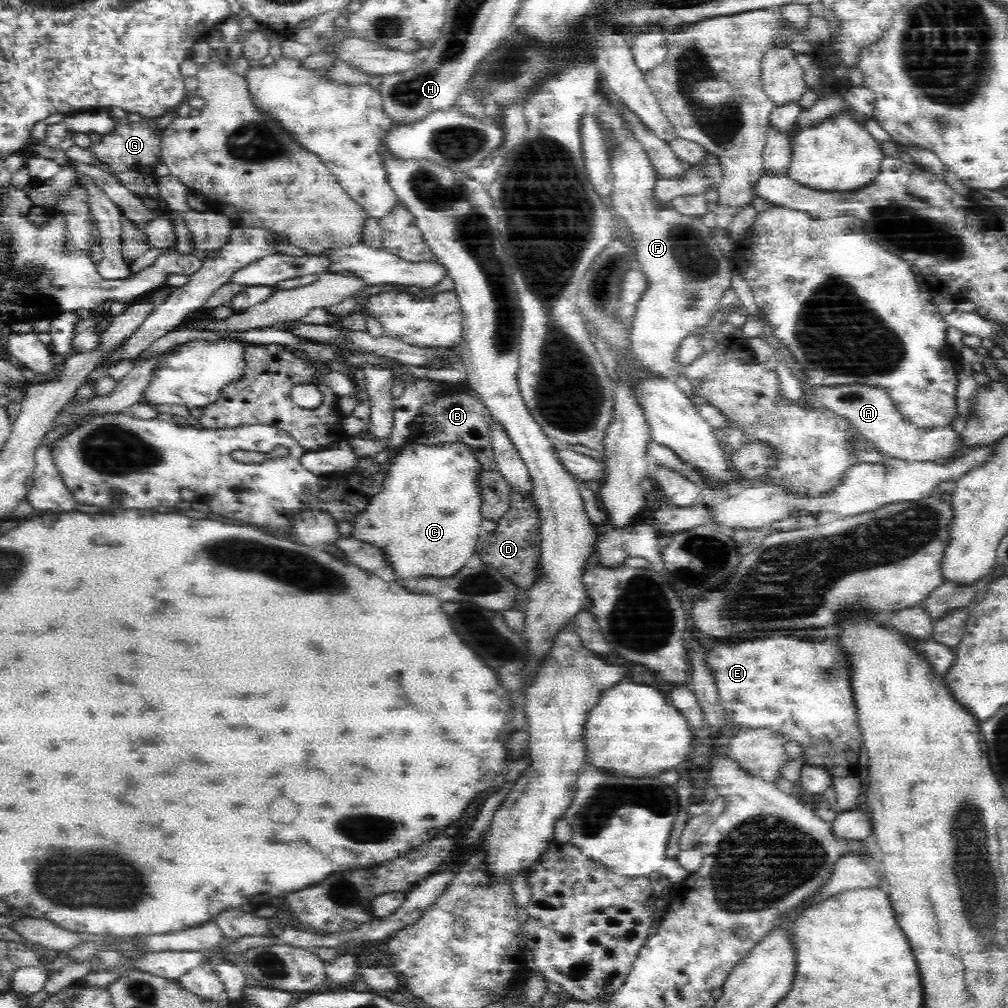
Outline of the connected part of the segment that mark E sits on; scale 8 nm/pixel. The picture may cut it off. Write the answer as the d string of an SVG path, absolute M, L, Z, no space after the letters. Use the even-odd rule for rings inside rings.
M844 635L838 636L838 638L832 638L832 640L822 640L822 642L806 642L806 640L792 638L792 636L762 637L761 639L751 641L740 641L733 645L716 646L711 651L706 652L702 658L704 668L708 669L708 674L712 677L712 684L716 685L716 694L718 699L720 699L720 704L724 707L727 716L731 719L732 725L735 726L737 730L762 730L764 732L770 732L776 735L776 737L780 737L780 741L782 741L784 745L788 742L798 744L800 750L802 750L804 764L806 764L804 766L822 768L832 781L834 781L835 778L857 775L858 756L864 742L862 731L858 726L858 714L851 670L851 668L854 667L854 658L851 658L847 647L843 646L843 636Z

